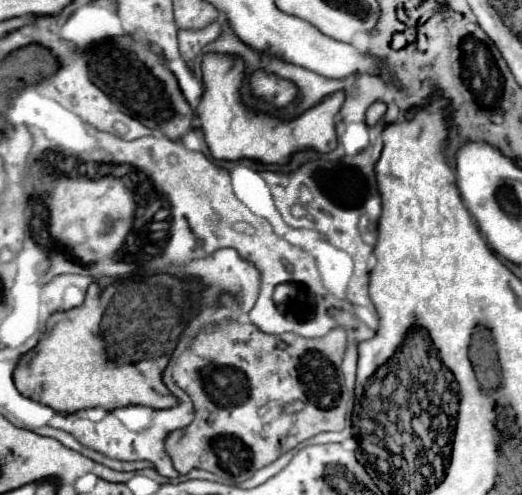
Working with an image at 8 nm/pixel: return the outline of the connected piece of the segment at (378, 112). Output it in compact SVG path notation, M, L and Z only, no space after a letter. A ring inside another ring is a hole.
M374 102L374 104L368 108L366 124L368 124L368 126L376 126L378 122L382 122L384 114L386 114L386 104L384 104L384 102Z

